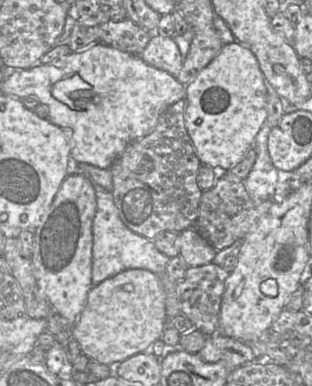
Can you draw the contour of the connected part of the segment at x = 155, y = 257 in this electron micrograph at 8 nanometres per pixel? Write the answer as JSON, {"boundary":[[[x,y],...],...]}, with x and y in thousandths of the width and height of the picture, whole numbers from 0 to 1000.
{"boundary":[[[308,472],[298,474],[311,539],[298,570],[295,738],[413,697],[468,697],[526,712],[542,666],[516,655],[494,627],[420,598],[385,567],[362,503]]]}

